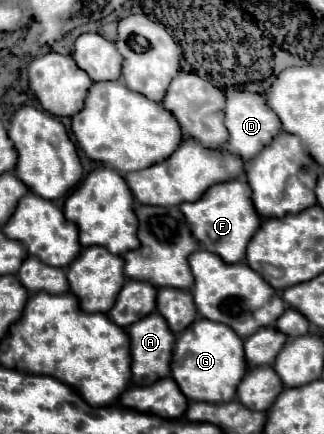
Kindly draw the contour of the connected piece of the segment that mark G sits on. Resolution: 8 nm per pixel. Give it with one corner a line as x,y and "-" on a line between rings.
194,320
176,338
170,376
176,380
180,392
194,402
230,402
236,398
236,386
246,374
242,338
224,324
212,320

